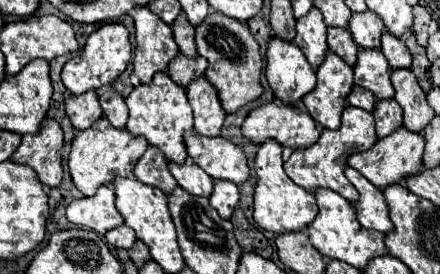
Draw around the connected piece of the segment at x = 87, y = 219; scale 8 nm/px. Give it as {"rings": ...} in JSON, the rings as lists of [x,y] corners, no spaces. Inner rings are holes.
{"rings":[[[100,187],[94,197],[76,199],[68,205],[66,217],[76,227],[88,227],[100,235],[122,225],[122,215],[114,207],[114,189]]]}

